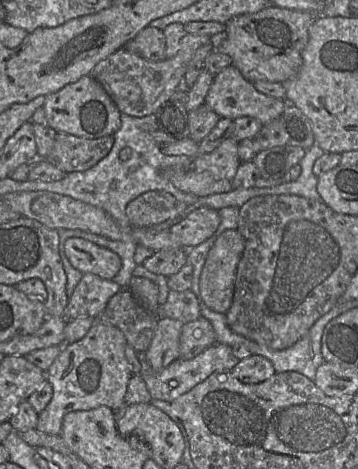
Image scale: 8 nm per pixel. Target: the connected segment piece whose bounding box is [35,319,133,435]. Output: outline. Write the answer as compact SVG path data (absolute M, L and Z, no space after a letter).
M96 319L88 333L80 340L64 344L58 357L46 372L52 385L53 396L47 407L38 415L37 431L60 435L66 414L107 406L120 411L124 406L128 384L133 375L125 355L127 340L123 332L100 319Z

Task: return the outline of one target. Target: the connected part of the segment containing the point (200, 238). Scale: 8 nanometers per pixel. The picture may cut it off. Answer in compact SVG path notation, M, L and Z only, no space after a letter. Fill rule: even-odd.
M201 207L188 214L170 228L182 248L190 249L210 238L221 222L218 210Z

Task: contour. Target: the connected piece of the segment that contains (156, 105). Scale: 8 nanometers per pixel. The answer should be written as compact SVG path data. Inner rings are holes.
M186 34L178 53L173 58L162 61L148 60L122 47L101 60L90 75L103 86L121 113L135 117L148 116L155 114L173 95L197 49L209 42L211 36Z

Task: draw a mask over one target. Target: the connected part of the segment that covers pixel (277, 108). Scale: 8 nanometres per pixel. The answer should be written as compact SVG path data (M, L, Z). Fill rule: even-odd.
M234 65L224 68L214 78L206 96L205 104L221 118L235 120L242 116L258 119L263 125L279 117L286 106L286 101L259 92Z

